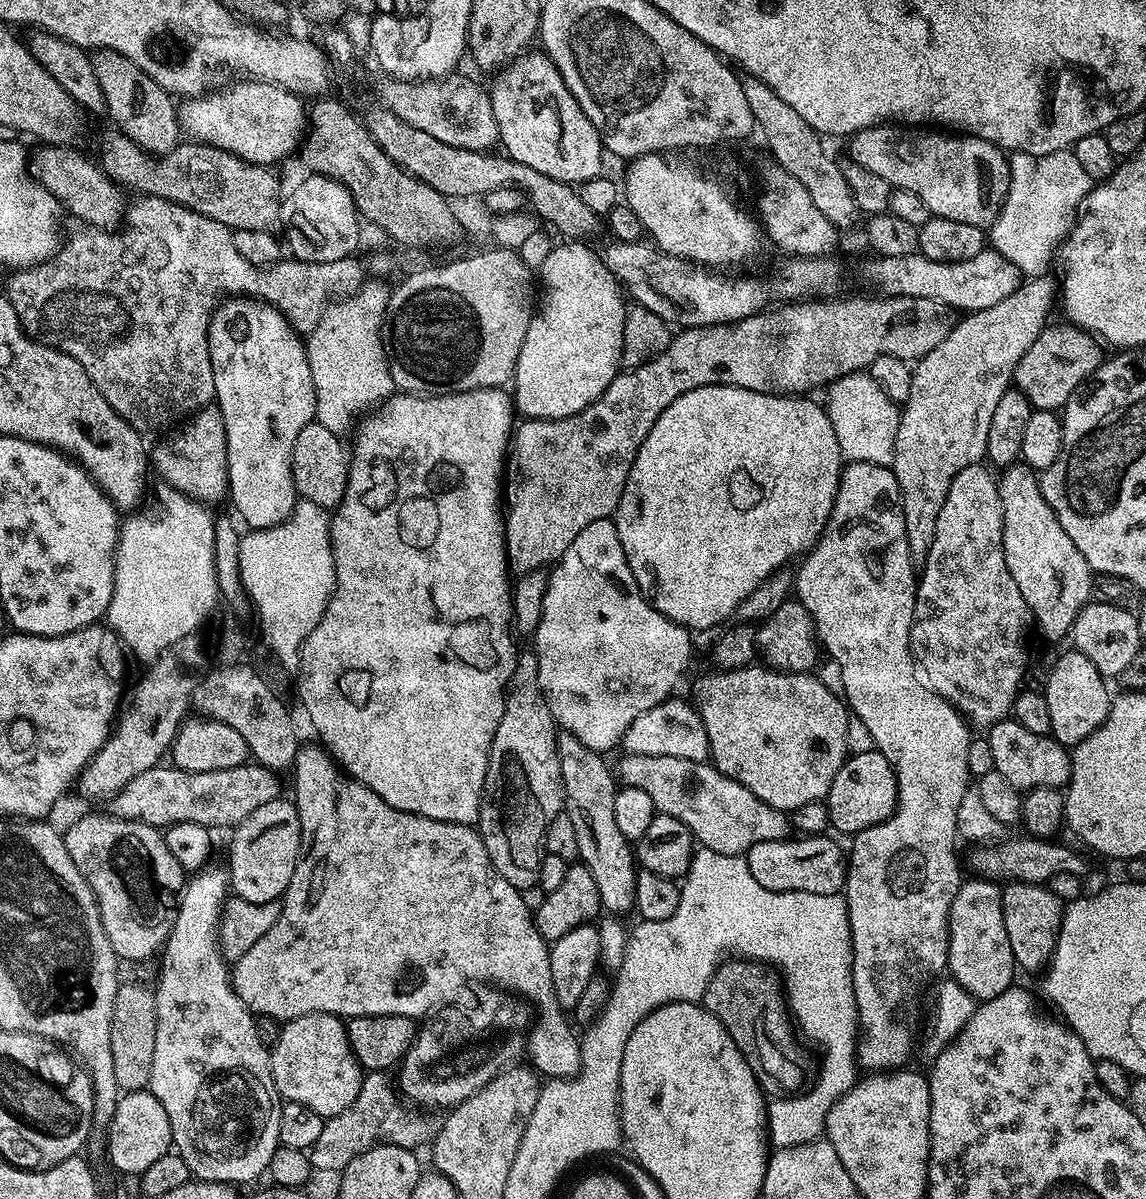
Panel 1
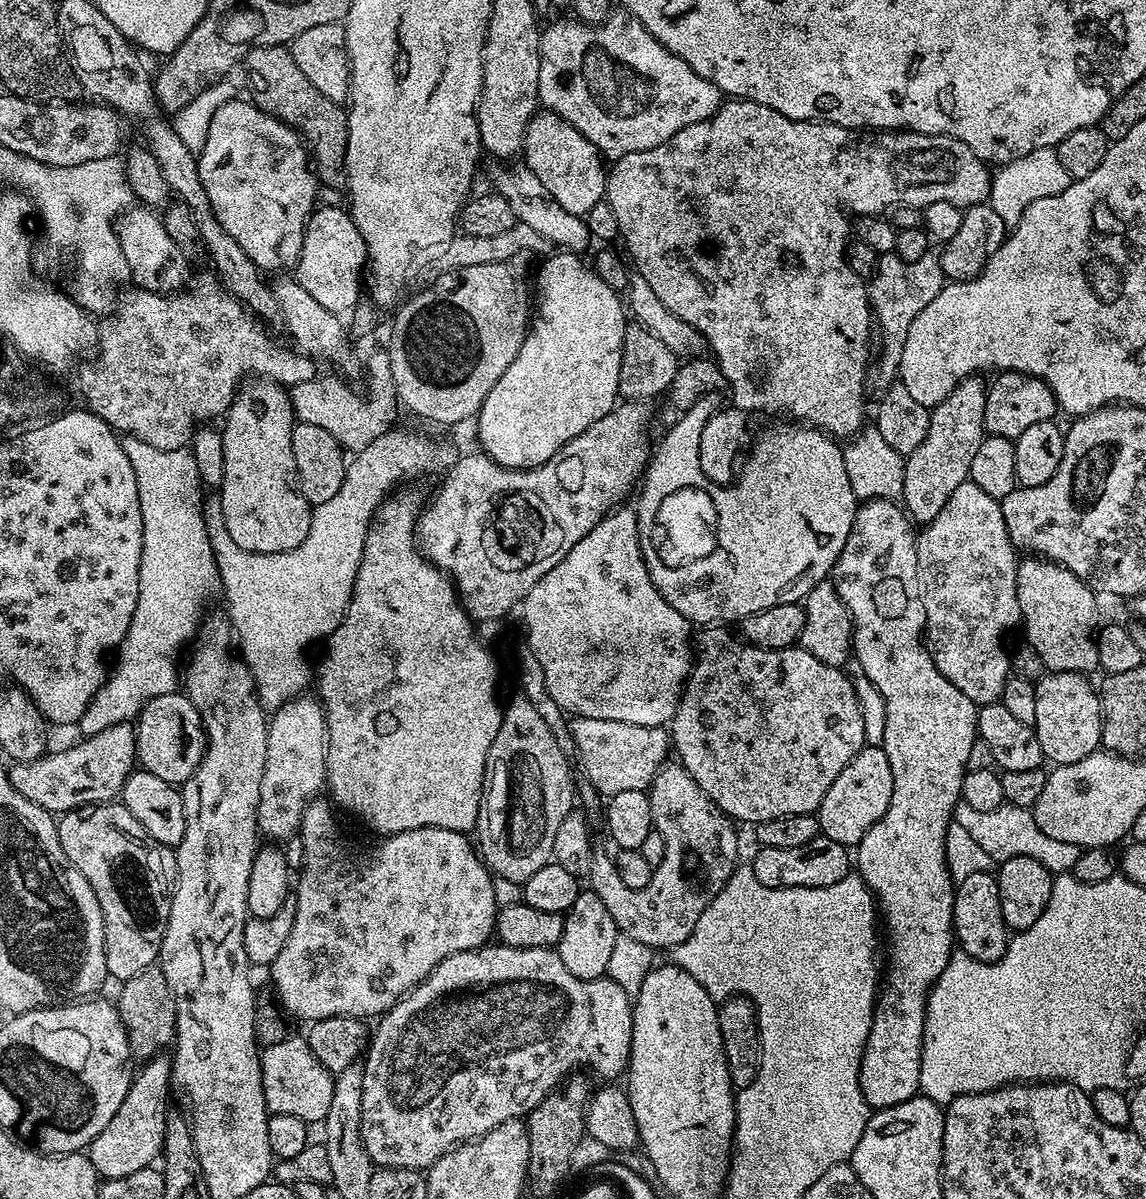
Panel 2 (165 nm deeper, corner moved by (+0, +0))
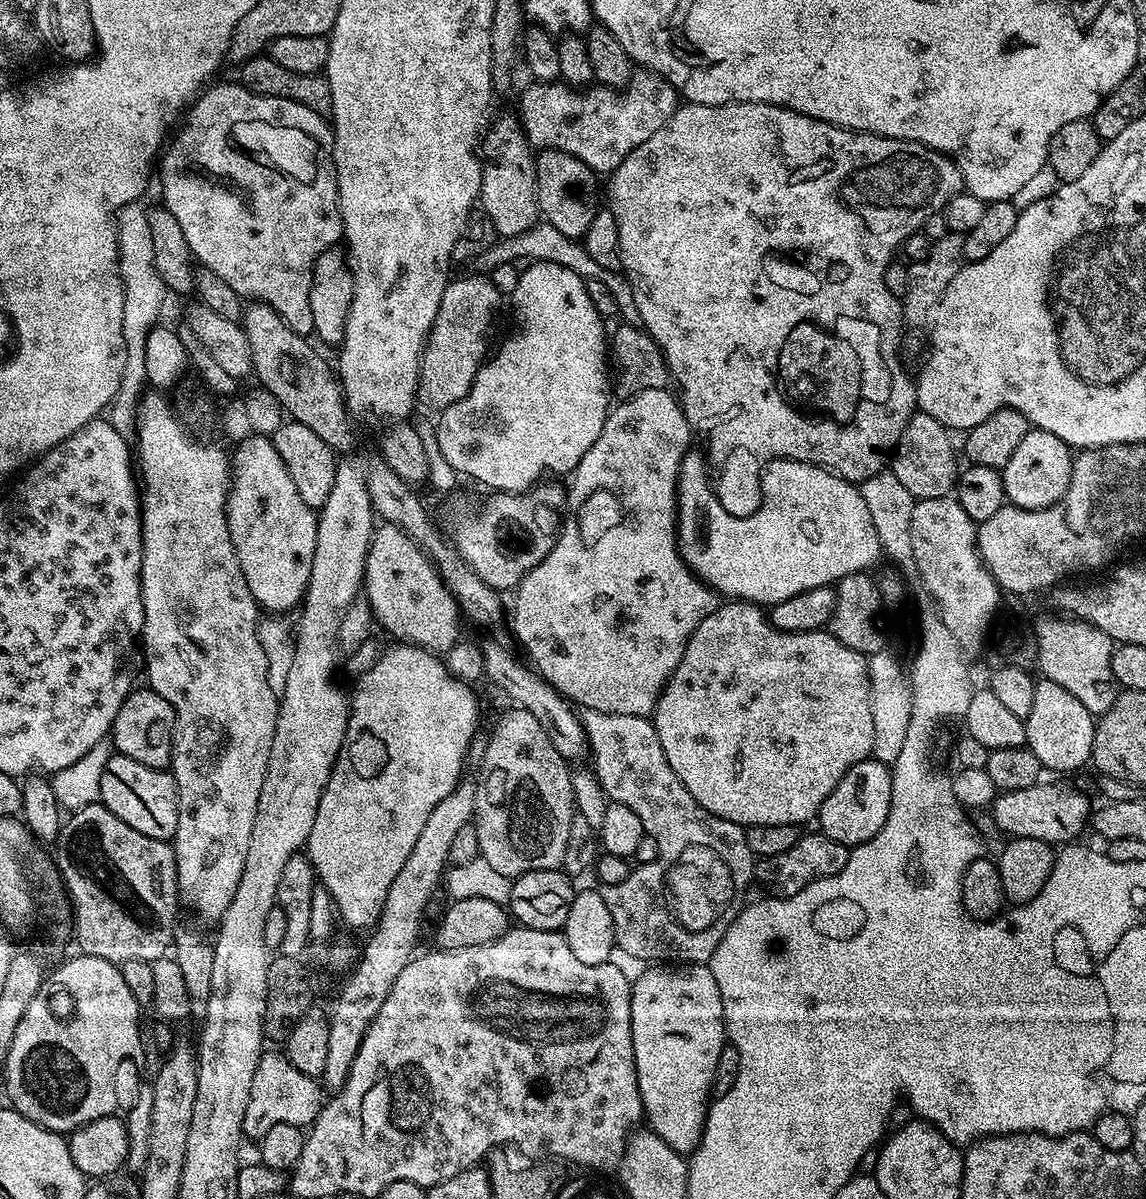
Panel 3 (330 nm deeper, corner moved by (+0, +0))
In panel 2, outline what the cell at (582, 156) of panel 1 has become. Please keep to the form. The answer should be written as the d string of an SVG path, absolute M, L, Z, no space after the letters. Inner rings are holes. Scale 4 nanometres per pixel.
M537 111L524 131L523 163L554 194L554 202L559 202L570 214L587 217L590 206L605 199L606 163L601 154L581 132L574 130L557 112Z

